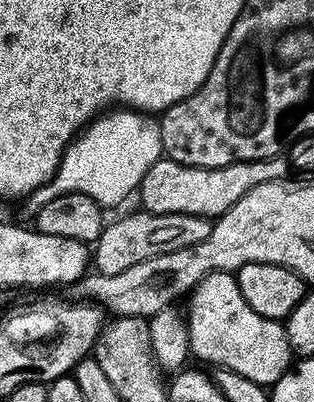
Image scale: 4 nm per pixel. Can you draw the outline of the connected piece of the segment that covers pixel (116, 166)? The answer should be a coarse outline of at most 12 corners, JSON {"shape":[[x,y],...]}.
{"shape":[[96,117],[63,152],[46,197],[105,210],[163,156],[158,121]]}

